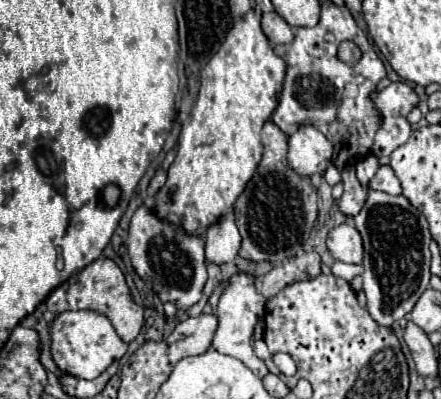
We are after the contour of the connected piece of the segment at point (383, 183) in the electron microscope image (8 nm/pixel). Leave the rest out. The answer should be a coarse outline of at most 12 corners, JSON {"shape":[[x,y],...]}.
{"shape":[[389,165],[379,167],[369,189],[401,195],[401,183]]}

